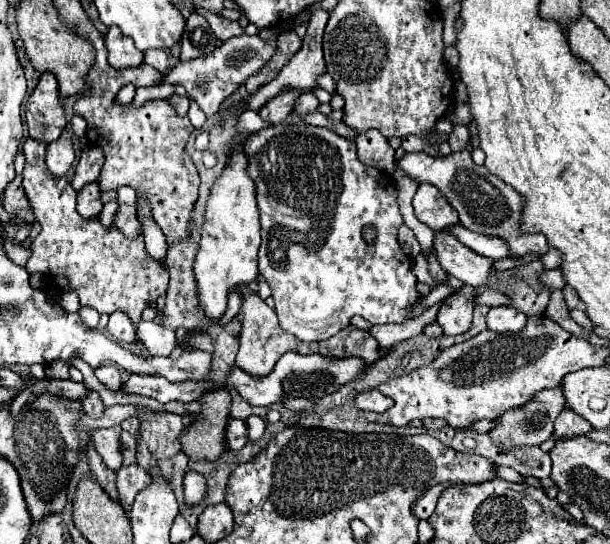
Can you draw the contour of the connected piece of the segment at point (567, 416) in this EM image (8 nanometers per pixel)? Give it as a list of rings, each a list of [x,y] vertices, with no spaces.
[[[564,409],[558,419],[554,421],[554,433],[552,437],[556,441],[560,439],[572,439],[572,437],[580,437],[592,431],[592,425],[588,425],[588,421],[584,421],[582,417],[578,417],[574,411]]]

